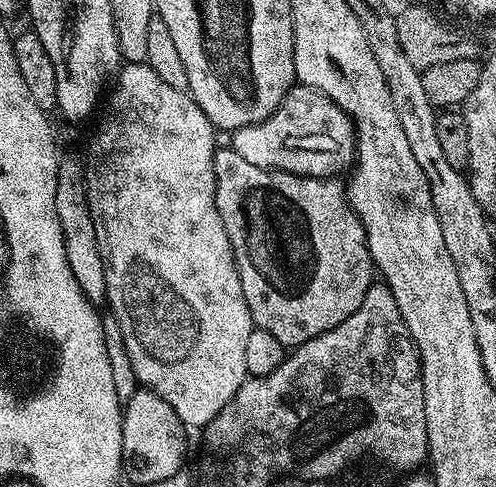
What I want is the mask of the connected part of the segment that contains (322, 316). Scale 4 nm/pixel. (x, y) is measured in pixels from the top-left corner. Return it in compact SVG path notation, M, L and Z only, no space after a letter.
M230 148L216 149L213 156L213 172L215 173L215 203L217 212L221 212L221 224L225 224L225 232L229 236L229 244L233 248L237 276L241 280L241 292L245 296L245 304L249 306L251 321L258 329L277 336L284 348L294 348L305 344L305 340L313 340L313 336L321 336L321 332L329 332L337 328L357 308L361 308L361 300L365 300L365 292L373 284L373 263L371 253L367 247L365 228L361 220L355 214L355 209L347 200L347 192L344 183L338 177L306 178L303 174L286 174L283 170L266 170L257 168L257 164L249 164L249 160L237 156L237 152Z

